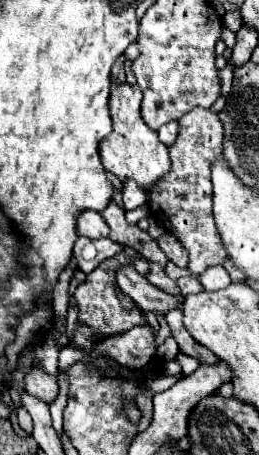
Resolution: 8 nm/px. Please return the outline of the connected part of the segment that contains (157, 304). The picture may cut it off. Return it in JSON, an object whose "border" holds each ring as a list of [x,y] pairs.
{"border":[[[121,267],[117,273],[117,283],[125,295],[129,295],[143,311],[151,311],[155,315],[167,315],[171,307],[183,307],[183,297],[173,297],[153,287],[143,275],[139,275],[133,267]]]}

